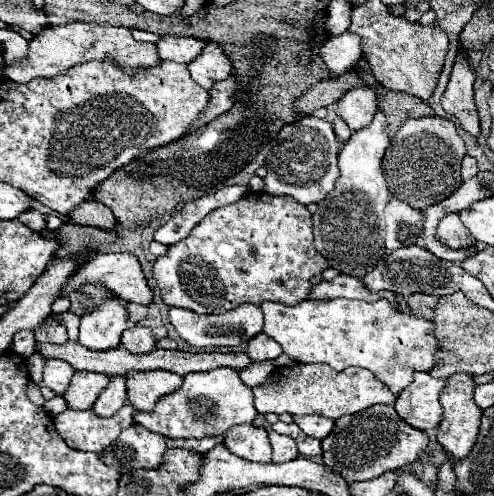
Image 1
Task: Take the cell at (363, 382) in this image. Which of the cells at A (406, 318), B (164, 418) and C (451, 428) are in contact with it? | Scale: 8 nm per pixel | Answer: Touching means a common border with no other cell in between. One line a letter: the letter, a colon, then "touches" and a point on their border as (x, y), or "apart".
A: touches (351, 366)
B: touches (252, 401)
C: apart

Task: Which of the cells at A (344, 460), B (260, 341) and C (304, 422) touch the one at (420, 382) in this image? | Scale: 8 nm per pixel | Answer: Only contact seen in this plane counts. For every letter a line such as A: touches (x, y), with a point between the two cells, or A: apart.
A: touches (406, 422)
B: apart
C: apart

